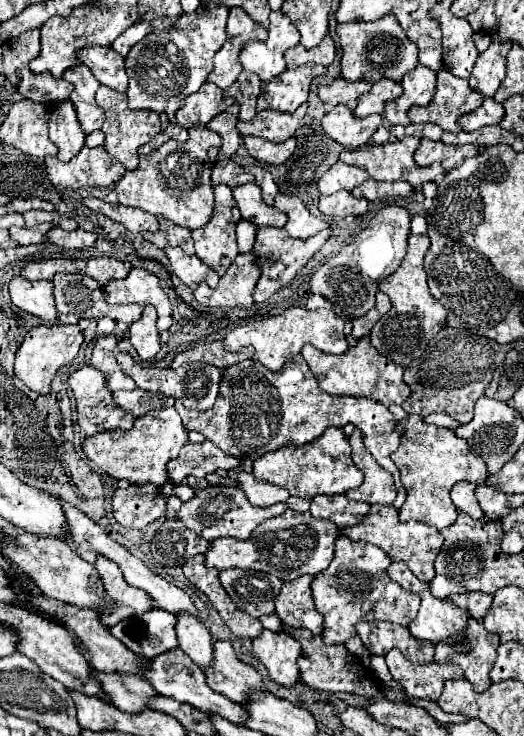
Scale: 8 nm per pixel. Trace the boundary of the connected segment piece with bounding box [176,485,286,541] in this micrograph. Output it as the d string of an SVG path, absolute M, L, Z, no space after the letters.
M208 485L206 489L196 489L196 495L188 501L188 503L182 503L176 519L180 519L188 529L192 529L198 537L206 539L206 541L214 541L214 539L220 539L220 537L232 537L232 539L248 539L252 535L252 531L266 519L270 517L276 517L280 513L286 511L286 505L284 503L276 503L272 507L254 507L250 505L250 501L244 497L244 491L240 487L218 487L218 485Z

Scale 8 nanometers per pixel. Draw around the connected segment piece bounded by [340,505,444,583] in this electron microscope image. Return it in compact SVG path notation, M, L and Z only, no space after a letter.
M372 505L368 515L358 525L340 529L340 535L354 541L362 541L362 543L374 543L394 561L404 561L412 569L412 573L426 583L430 583L434 577L434 559L444 543L436 527L428 527L424 523L412 523L412 521L400 523L398 511L392 505Z

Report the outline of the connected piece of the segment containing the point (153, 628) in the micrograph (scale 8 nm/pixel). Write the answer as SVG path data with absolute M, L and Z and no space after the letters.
M152 607L144 615L124 619L110 627L110 635L120 639L136 655L152 659L178 645L176 639L176 617L168 611Z

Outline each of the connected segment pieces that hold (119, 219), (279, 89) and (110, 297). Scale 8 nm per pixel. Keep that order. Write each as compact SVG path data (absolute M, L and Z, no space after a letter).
M100 201L98 207L100 213L110 217L112 221L124 225L130 233L140 233L140 231L156 231L158 229L158 219L150 213L144 213L134 207L124 207L124 205L112 205Z
M314 63L296 69L286 69L276 79L262 83L262 93L258 97L258 111L264 109L276 109L286 113L296 111L308 99L310 83L326 73L326 67Z
M140 267L132 269L126 279L108 283L104 287L104 299L112 305L126 305L126 303L154 305L158 313L158 321L156 321L158 331L164 331L172 325L170 301L164 295L158 277Z

